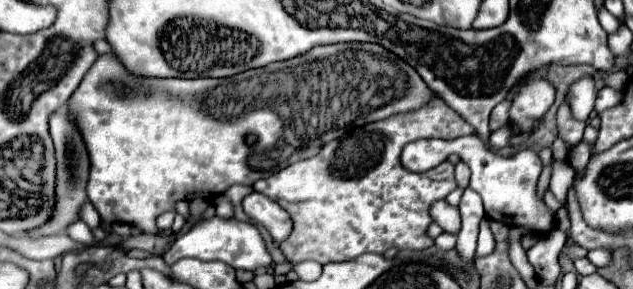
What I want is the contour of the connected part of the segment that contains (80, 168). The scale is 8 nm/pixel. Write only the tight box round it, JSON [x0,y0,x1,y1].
[29,111,89,235]

